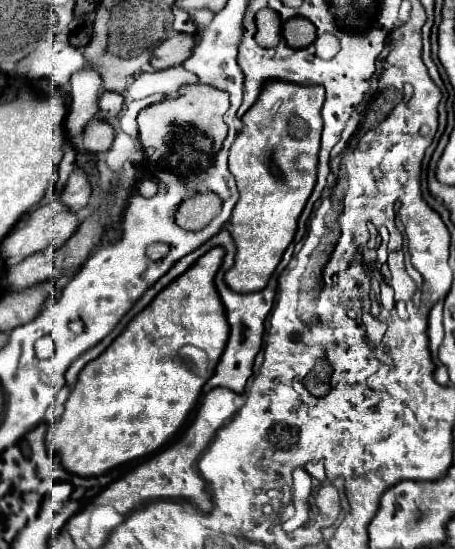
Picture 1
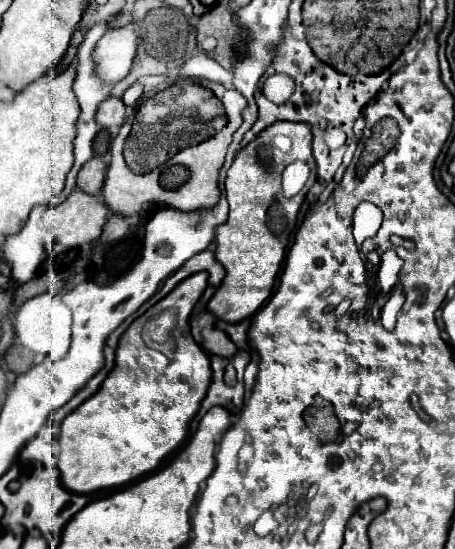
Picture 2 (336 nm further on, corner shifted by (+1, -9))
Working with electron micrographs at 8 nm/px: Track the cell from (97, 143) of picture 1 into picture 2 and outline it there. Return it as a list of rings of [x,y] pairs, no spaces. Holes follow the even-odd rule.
[[[108,97],[106,101],[100,103],[98,113],[96,113],[96,121],[106,131],[120,129],[124,123],[124,111],[126,111],[126,105],[118,97]]]

